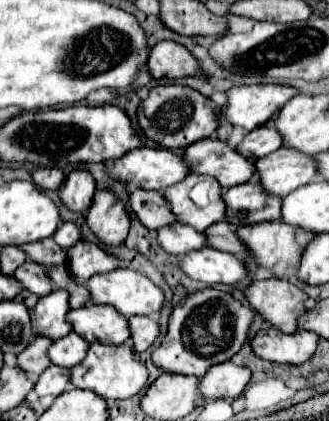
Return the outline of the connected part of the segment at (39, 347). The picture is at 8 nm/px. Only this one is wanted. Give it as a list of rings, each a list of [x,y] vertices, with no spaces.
[[[38,336],[34,338],[28,348],[24,348],[18,356],[16,356],[16,366],[20,370],[24,370],[26,374],[30,374],[30,378],[38,378],[48,366],[48,356],[46,356],[46,350],[48,346],[52,344],[52,340],[44,338],[44,336]]]

